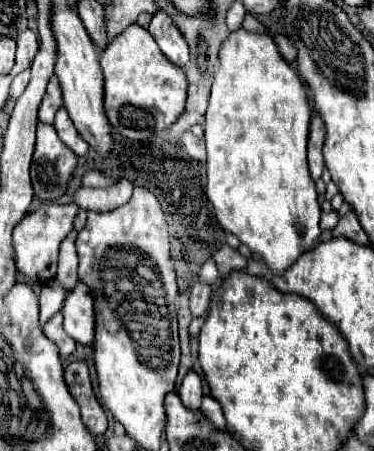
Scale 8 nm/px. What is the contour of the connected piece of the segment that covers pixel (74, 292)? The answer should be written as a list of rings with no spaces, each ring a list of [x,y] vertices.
[[[77,283],[71,291],[67,291],[63,309],[63,329],[75,341],[91,345],[95,333],[95,313],[93,313],[93,295],[87,285]]]

